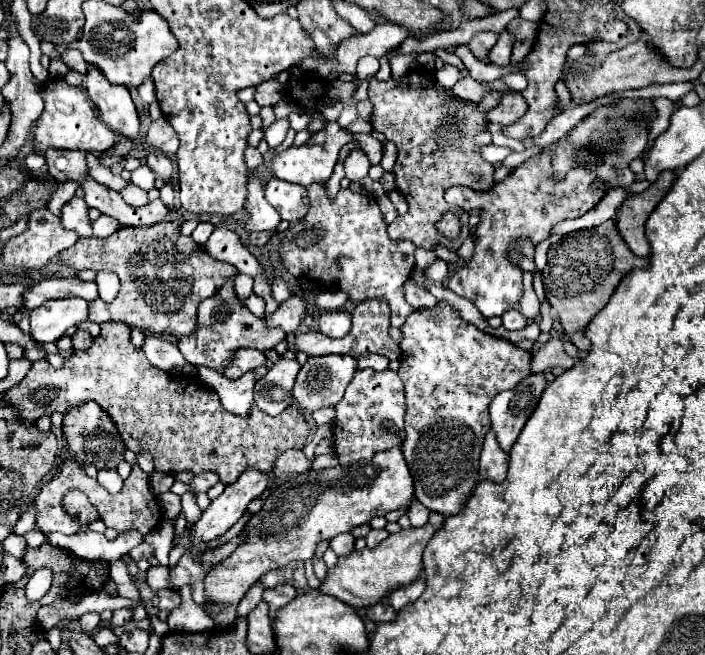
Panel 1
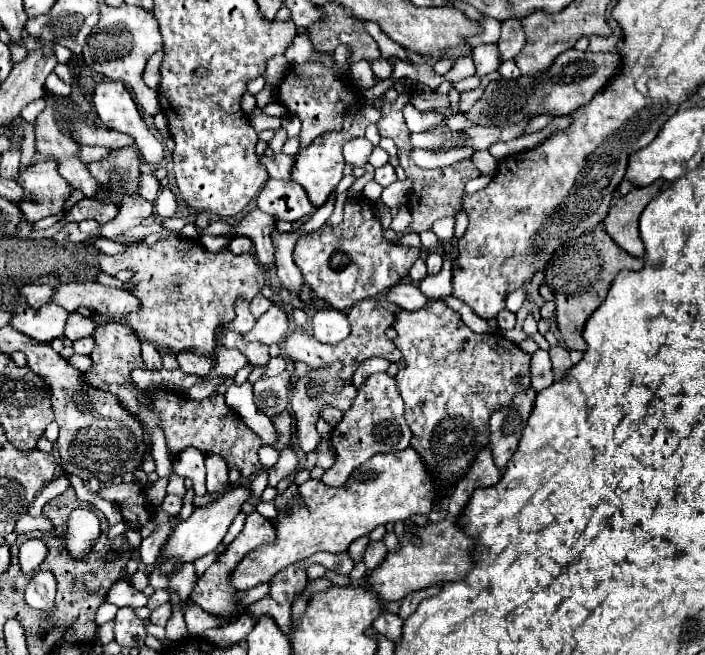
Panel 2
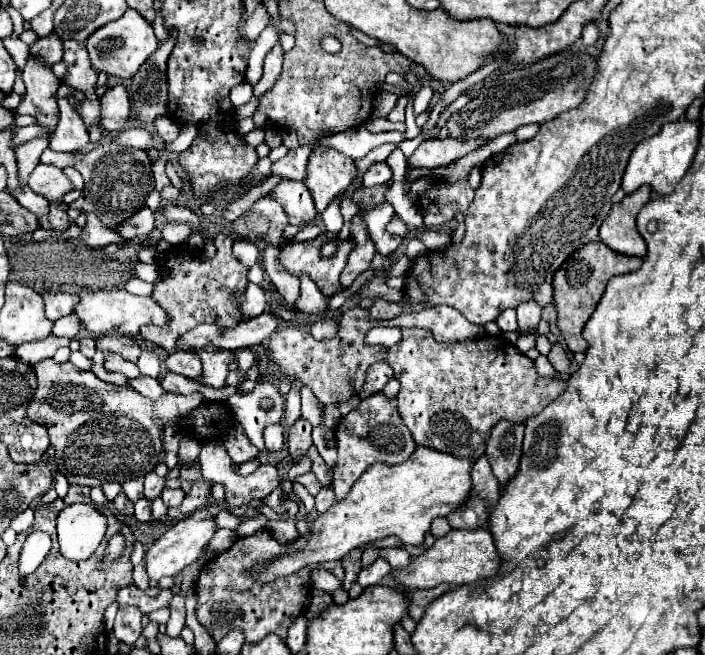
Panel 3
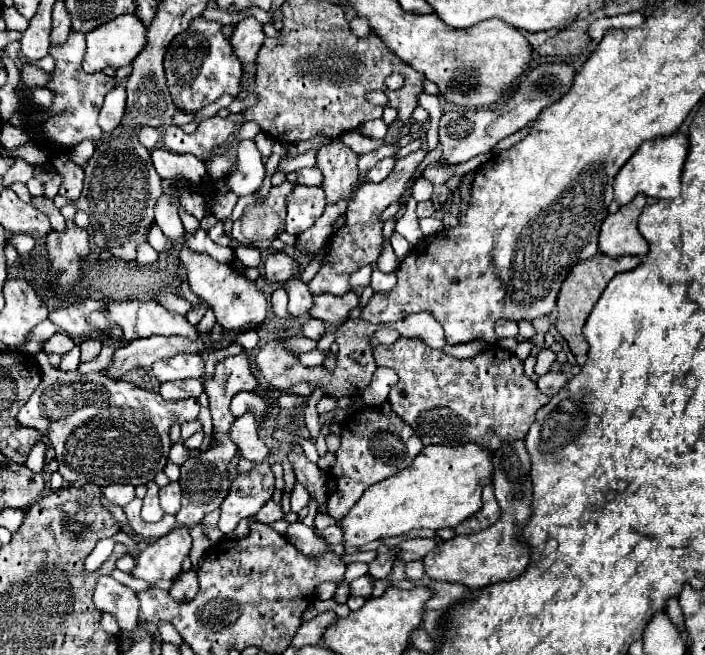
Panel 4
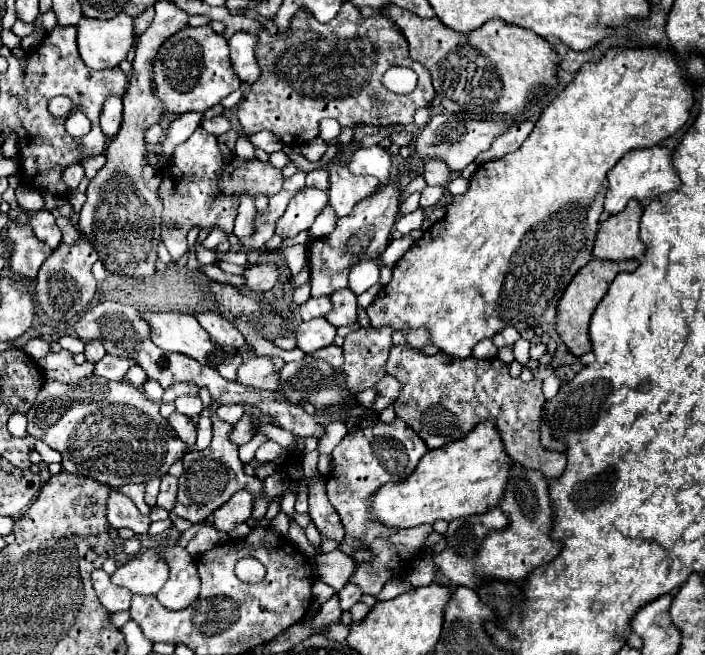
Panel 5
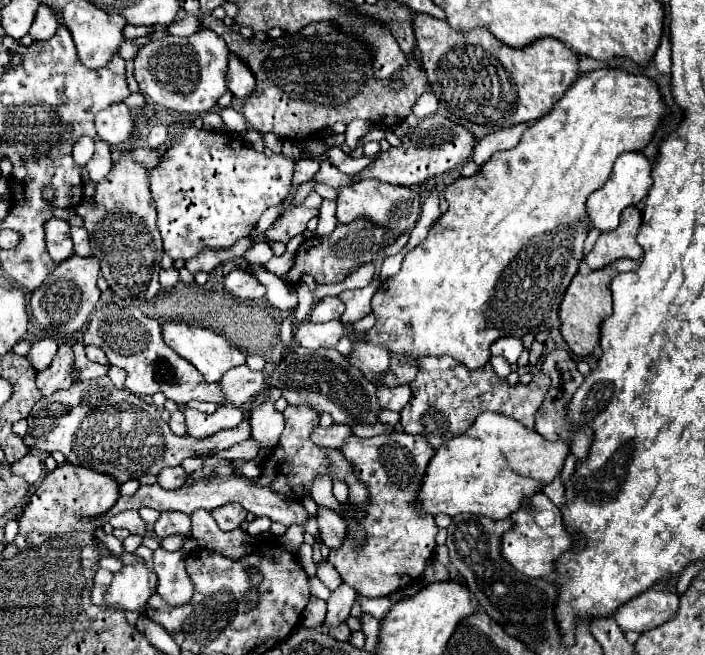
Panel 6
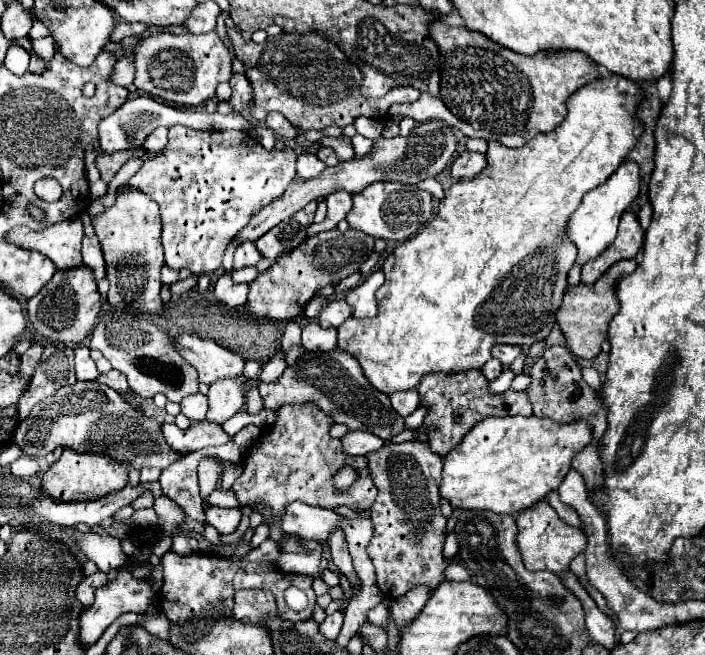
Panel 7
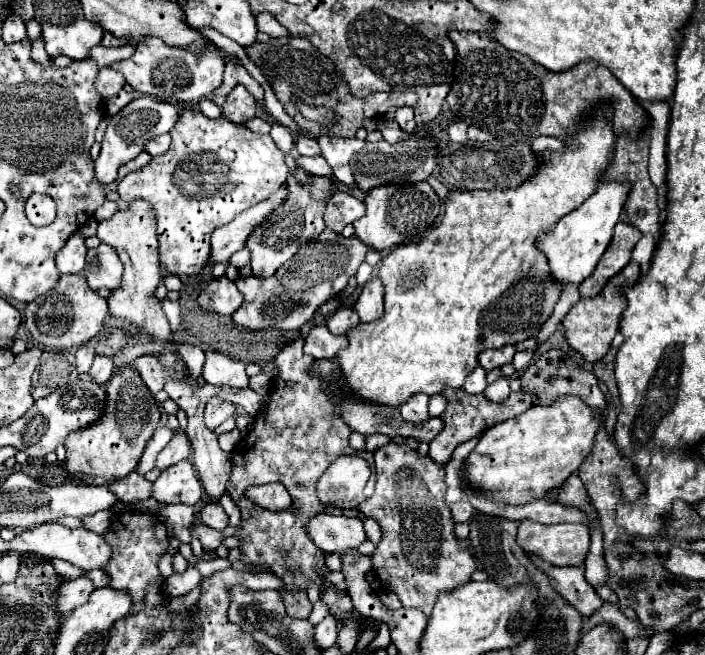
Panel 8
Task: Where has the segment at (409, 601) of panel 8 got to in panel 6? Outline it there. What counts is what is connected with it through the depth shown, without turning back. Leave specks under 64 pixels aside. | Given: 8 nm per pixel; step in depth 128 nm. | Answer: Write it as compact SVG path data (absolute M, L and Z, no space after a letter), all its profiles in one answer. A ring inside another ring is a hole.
M394 432L374 438L354 436L344 444L342 452L352 460L356 476L368 486L372 496L370 504L364 508L366 516L360 520L366 530L366 546L354 552L346 538L340 550L330 550L328 562L338 570L342 580L362 596L378 598L396 594L422 576L436 550L438 526L434 516L424 514L418 506L420 484L434 448L424 436Z

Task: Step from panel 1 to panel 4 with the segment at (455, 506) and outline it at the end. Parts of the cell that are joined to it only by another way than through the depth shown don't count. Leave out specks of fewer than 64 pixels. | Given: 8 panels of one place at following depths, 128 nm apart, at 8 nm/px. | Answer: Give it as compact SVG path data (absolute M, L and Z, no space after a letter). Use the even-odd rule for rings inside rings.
M400 338L390 346L376 346L374 356L378 366L392 368L398 374L398 384L392 388L388 402L392 410L410 424L422 442L428 444L468 444L478 442L484 444L488 450L498 450L504 442L524 440L528 428L536 420L536 412L544 406L550 398L542 394L532 378L524 374L522 362L512 354L502 350L500 346L492 346L494 350L486 350L470 360L458 360L454 356L446 356L442 350L432 350L424 342Z

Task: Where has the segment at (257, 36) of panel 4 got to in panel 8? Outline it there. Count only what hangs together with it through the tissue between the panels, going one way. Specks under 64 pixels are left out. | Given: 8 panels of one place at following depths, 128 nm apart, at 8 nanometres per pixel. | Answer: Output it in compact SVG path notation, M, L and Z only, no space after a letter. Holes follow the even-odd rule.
M238 84L228 94L222 106L222 116L234 124L246 124L256 116L256 98L242 84Z

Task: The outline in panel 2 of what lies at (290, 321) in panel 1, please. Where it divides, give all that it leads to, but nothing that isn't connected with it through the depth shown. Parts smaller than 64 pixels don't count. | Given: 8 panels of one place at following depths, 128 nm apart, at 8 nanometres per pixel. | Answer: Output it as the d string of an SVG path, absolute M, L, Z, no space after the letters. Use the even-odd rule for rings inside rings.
M272 304L270 310L266 310L256 320L254 328L248 334L244 334L244 338L260 344L280 344L280 340L284 340L284 336L288 334L288 328L290 328L288 314L284 312L282 306Z

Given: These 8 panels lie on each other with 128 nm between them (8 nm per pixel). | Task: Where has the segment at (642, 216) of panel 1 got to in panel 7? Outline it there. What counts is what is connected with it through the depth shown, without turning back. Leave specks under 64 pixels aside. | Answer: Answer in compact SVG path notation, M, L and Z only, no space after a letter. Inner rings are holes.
M624 212L618 226L616 240L596 258L592 264L586 264L582 268L582 282L584 284L596 284L596 280L618 260L634 258L638 250L644 244L644 230L640 228L634 212Z

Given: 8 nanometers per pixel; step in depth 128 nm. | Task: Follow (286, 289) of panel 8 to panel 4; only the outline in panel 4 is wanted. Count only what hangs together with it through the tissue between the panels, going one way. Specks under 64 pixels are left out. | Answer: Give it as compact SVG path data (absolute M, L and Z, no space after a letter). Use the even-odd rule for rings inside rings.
M418 150L418 152L412 152L408 154L406 158L400 158L396 160L396 166L394 170L390 172L388 178L384 178L382 182L378 184L372 184L372 182L364 182L358 190L356 190L356 196L348 202L348 210L346 210L346 224L334 232L330 236L330 246L328 246L328 252L324 256L324 262L322 262L322 268L318 270L318 274L314 276L314 280L308 284L310 292L312 294L324 294L324 292L330 292L334 296L342 296L344 292L350 290L348 286L348 278L352 272L356 272L358 268L366 266L366 264L372 264L378 260L378 256L382 254L382 248L384 248L384 238L382 238L382 226L384 222L380 220L382 212L392 204L396 202L404 190L406 190L406 182L412 178L416 166L420 164L420 160L426 156L424 150Z

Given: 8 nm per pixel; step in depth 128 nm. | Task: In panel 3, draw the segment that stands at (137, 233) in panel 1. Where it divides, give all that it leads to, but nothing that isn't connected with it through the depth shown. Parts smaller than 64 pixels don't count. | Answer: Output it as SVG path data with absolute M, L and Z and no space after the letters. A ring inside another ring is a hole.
M216 234L214 242L218 252L210 260L192 256L192 252L182 246L174 246L174 250L164 256L164 278L154 286L152 298L168 312L168 316L172 316L172 324L164 328L144 328L144 332L140 332L144 340L172 352L178 336L198 324L236 324L240 320L240 312L236 312L236 304L232 304L232 296L228 296L228 292L244 292L248 284L248 268L234 258L230 236ZM204 348L196 350L204 364L204 384L212 388L224 388L226 386L226 376L230 372L230 364L236 362L236 354L228 350L218 350L218 348Z

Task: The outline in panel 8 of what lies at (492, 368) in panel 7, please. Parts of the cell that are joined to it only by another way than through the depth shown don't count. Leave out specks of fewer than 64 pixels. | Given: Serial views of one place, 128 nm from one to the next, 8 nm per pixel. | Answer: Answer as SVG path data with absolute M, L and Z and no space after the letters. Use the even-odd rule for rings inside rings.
M478 366L474 372L468 374L462 388L464 388L464 392L470 392L470 394L482 394L486 388L486 372Z

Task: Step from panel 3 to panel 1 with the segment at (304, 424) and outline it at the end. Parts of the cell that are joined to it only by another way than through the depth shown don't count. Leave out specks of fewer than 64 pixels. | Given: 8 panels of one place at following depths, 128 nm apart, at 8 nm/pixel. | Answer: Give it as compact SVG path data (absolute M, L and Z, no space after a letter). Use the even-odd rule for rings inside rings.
M312 356L298 372L292 398L296 400L296 406L306 412L332 408L342 400L344 390L350 384L354 372L356 372L356 358L352 356Z

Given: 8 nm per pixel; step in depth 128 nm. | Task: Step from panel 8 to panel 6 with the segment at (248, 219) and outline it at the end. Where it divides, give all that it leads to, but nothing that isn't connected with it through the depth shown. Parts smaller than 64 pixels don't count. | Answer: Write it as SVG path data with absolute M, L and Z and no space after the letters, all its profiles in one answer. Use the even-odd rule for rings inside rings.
M438 114L420 120L418 126L420 126L420 130L414 130L414 136L404 134L400 146L392 146L388 152L378 152L376 160L368 168L364 168L362 172L358 172L354 176L346 176L342 172L338 172L338 168L334 164L330 164L328 160L322 160L320 170L316 172L316 176L296 188L292 204L288 208L294 208L294 206L302 204L306 200L306 196L310 192L314 192L314 184L326 184L330 188L340 190L344 186L352 186L354 182L360 182L360 180L366 180L366 178L376 178L376 180L388 182L388 184L418 186L418 184L424 184L426 180L434 178L436 174L442 174L442 172L448 172L456 166L462 166L470 158L470 152L472 152L476 140L464 126L458 126L458 124L454 124L448 118L438 116Z

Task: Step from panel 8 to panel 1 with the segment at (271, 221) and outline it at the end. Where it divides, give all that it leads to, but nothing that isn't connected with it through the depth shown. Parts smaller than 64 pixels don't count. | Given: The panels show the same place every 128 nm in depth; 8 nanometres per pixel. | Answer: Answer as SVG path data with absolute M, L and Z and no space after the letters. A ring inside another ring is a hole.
M270 178L268 184L264 186L266 200L278 210L282 220L294 222L306 216L310 208L308 200L308 190L300 188L298 184L288 184L278 178Z

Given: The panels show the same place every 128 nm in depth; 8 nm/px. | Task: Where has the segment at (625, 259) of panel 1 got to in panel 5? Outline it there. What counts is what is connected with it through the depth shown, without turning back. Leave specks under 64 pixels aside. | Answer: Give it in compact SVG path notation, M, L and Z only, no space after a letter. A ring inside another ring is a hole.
M590 260L584 268L580 268L580 272L574 276L574 280L568 284L568 288L564 290L560 304L558 304L558 314L556 314L556 330L562 338L562 342L568 346L568 350L574 356L582 356L586 352L592 350L592 342L590 342L590 318L596 310L596 306L600 304L600 300L606 296L610 282L616 278L616 274L620 272L630 272L636 270L638 262L636 260L622 260L622 262L604 262L604 260Z

